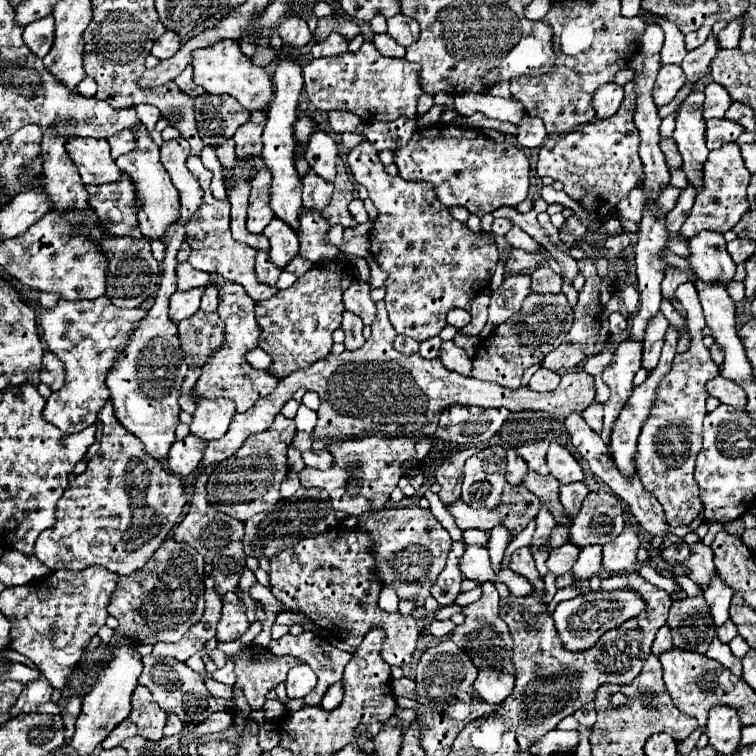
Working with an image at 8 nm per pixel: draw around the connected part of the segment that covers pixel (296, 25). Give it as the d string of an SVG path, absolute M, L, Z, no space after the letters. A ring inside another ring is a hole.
M289 16L289 18L283 18L281 24L277 26L283 42L291 48L303 48L309 44L311 40L311 32L309 32L309 26L305 22L305 18L301 16Z

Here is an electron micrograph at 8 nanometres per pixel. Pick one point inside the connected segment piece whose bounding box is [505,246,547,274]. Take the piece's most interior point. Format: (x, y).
(518, 260)

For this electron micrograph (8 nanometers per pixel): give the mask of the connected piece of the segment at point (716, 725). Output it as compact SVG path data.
M713 706L707 720L709 744L723 754L733 754L741 740L741 718L731 706Z

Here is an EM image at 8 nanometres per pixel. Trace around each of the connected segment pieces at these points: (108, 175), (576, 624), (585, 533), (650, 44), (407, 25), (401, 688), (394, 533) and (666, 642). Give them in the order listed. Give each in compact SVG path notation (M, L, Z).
M69 138L65 150L77 166L83 184L107 184L121 178L105 138Z
M621 588L621 590L611 590L611 592L597 590L589 594L579 594L573 600L561 602L553 612L553 620L565 648L573 652L581 652L593 646L593 642L597 642L599 636L605 634L607 630L613 630L621 626L623 622L637 618L643 608L645 608L643 596L631 588Z
M605 490L589 492L577 518L571 524L571 536L579 548L589 544L607 544L623 530L621 500Z
M649 22L645 26L645 32L643 32L643 38L641 38L641 54L643 56L649 56L649 54L659 54L659 50L663 48L663 30Z
M397 14L393 18L387 20L387 34L401 46L411 46L415 40L417 40L417 34L419 34L419 26L417 22L405 18L403 14Z
M401 678L401 680L393 680L391 688L395 692L395 696L405 696L405 698L417 698L415 694L415 682L409 678Z
M385 508L381 512L361 514L359 520L359 528L367 530L373 538L377 572L383 576L383 582L393 584L399 598L407 598L417 606L423 606L429 596L429 588L445 568L445 560L453 544L449 532L433 518L429 510L421 508Z
M665 624L665 626L661 626L659 628L659 632L657 632L657 636L655 636L655 642L653 642L653 654L657 656L657 654L661 654L661 652L665 652L665 650L671 650L673 648L673 642L671 642L671 630L669 630L669 626Z

